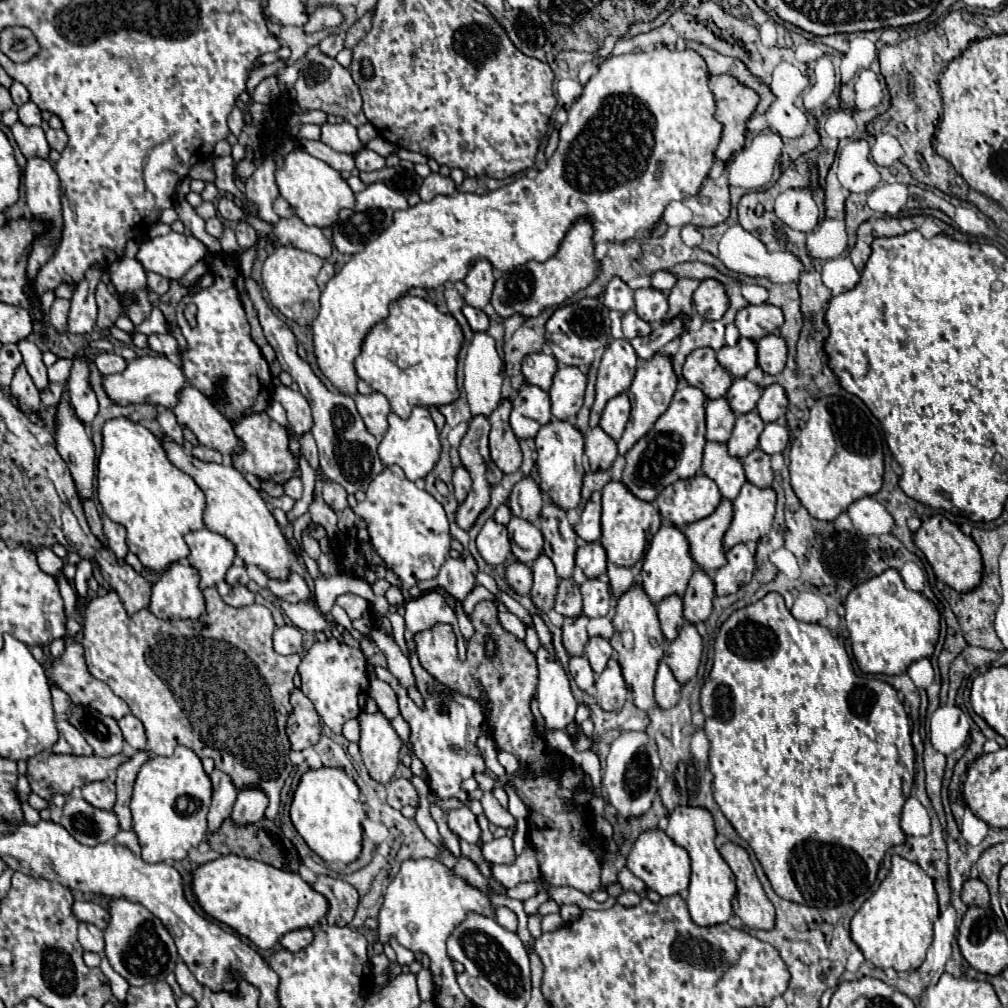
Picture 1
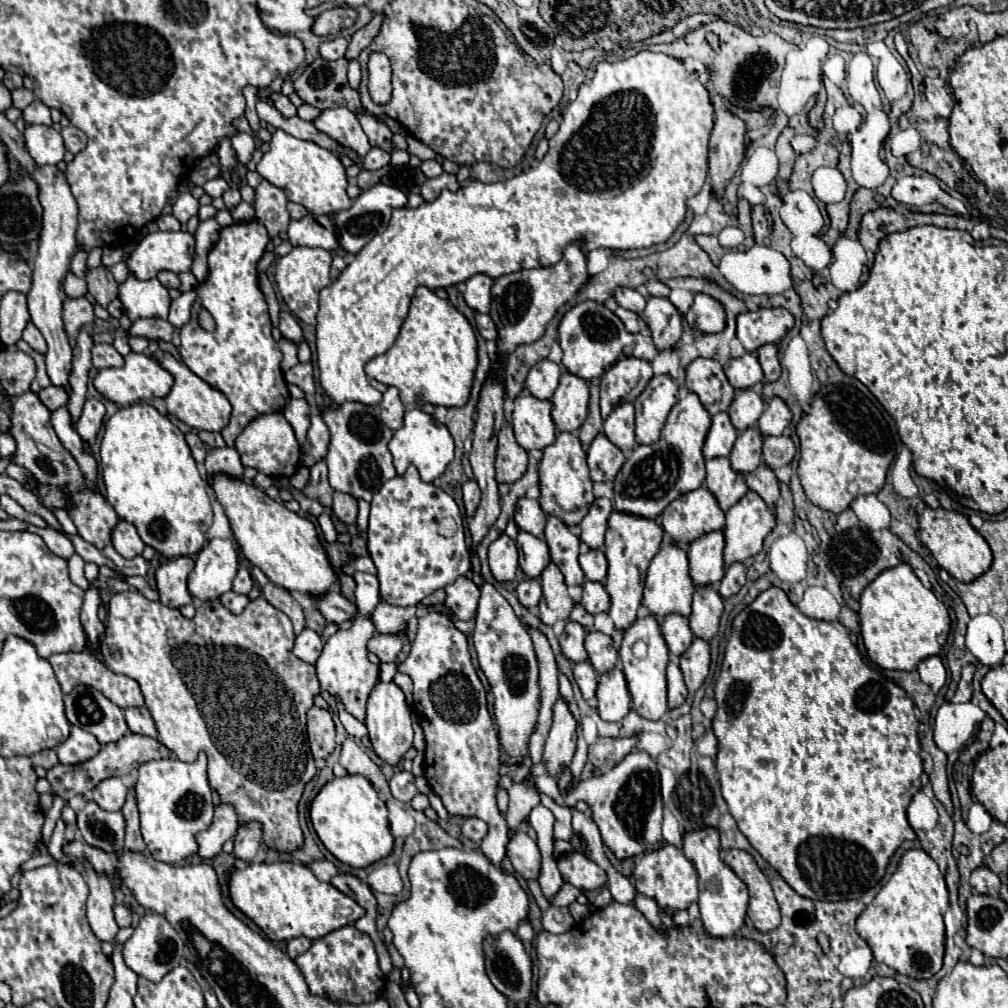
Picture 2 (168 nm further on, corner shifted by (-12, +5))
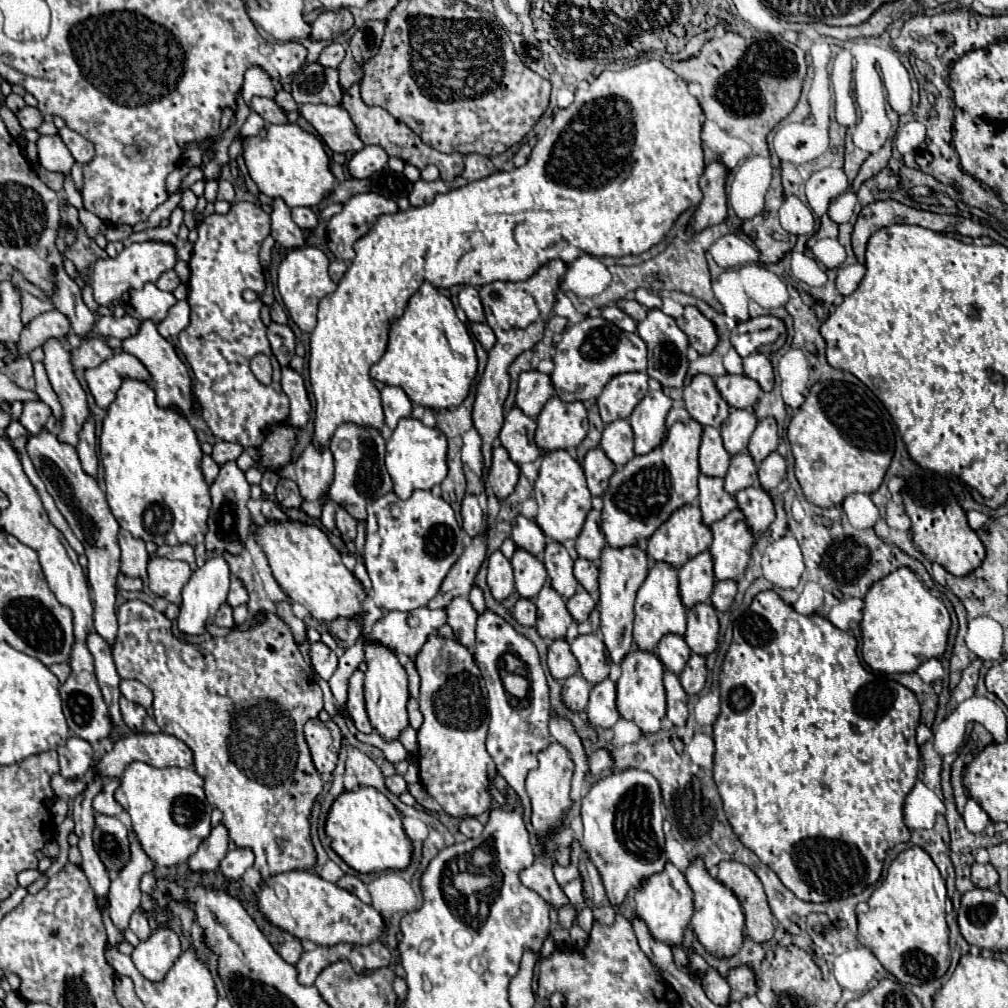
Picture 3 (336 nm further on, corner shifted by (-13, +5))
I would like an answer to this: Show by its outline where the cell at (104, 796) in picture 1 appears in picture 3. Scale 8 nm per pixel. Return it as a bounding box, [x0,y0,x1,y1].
[93,780,121,816]

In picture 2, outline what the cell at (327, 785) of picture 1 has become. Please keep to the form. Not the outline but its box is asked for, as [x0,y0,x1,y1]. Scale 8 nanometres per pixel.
[310,774,394,868]

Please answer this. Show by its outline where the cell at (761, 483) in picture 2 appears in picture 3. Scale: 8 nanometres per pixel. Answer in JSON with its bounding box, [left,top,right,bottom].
[735,484,775,534]

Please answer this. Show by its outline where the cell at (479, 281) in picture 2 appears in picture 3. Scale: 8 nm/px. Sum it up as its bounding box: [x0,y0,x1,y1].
[459,286,485,322]

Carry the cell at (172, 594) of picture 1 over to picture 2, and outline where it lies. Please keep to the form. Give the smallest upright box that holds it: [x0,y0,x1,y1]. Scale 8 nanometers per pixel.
[156,556,194,608]

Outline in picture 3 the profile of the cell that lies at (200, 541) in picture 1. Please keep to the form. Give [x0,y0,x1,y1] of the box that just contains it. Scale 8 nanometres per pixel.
[177,554,231,634]

